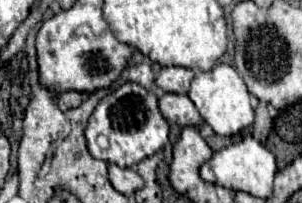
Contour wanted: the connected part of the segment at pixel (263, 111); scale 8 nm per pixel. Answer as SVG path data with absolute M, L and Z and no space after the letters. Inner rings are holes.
M259 102L259 106L255 108L255 122L253 122L253 136L259 140L259 142L265 142L269 132L271 132L271 126L273 126L273 118L269 116L267 112L267 104L265 102Z

